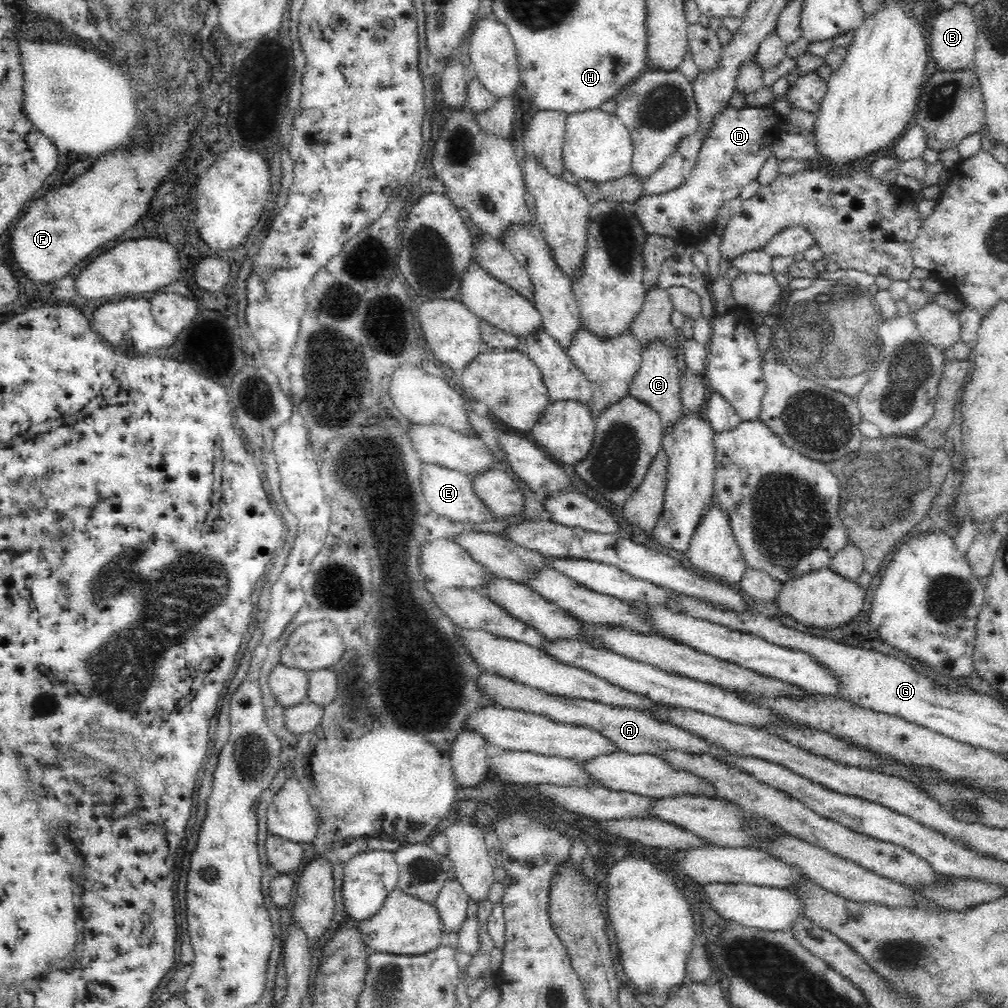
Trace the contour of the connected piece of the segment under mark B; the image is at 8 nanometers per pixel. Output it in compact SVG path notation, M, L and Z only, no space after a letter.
M956 3L952 8L943 9L933 18L930 36L928 36L928 54L944 72L958 72L971 68L975 55L977 24L972 8L965 4Z

